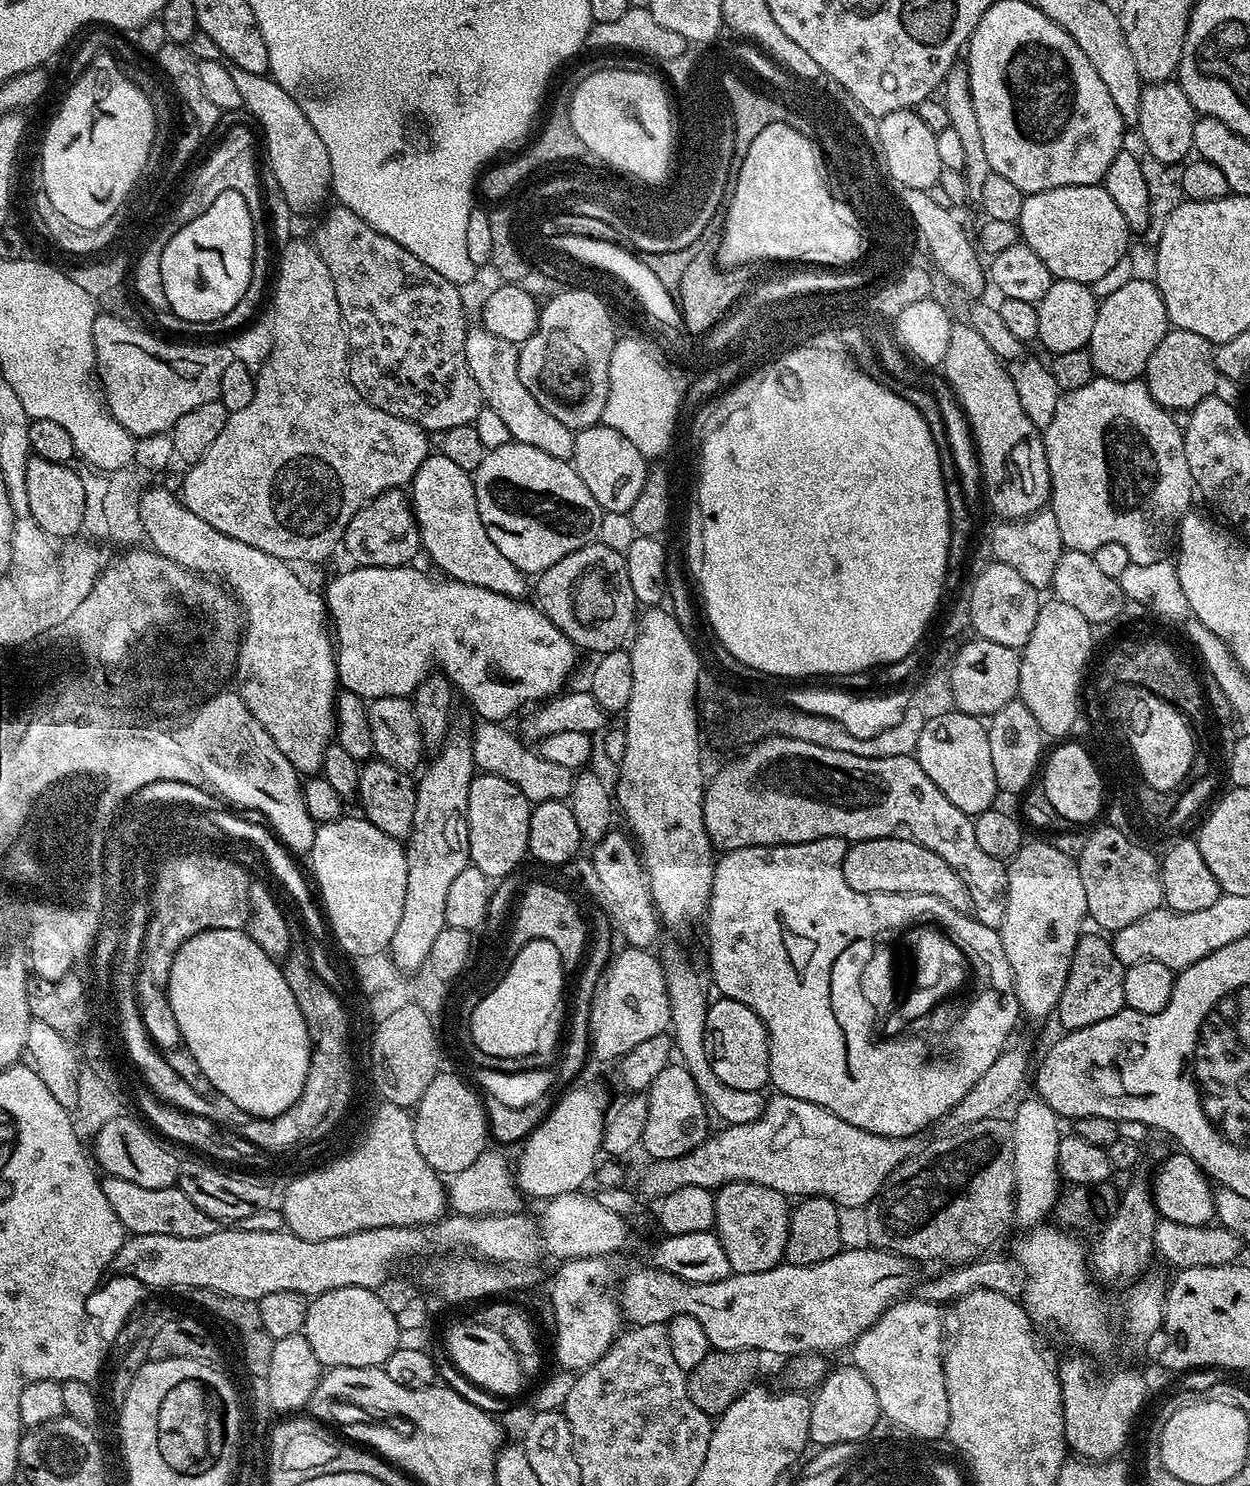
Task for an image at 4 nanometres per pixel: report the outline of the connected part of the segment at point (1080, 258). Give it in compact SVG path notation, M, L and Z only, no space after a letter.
M1075 184L1025 195L1018 223L1023 243L1028 244L1030 250L1034 250L1038 258L1042 258L1042 262L1046 262L1053 277L1058 280L1073 280L1091 286L1130 252L1130 233L1126 226L1126 218L1122 218L1114 198L1110 198L1110 194L1106 194L1106 190L1100 184Z

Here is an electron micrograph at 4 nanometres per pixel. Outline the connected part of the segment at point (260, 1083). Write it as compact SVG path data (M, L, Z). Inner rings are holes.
M210 929L189 938L177 950L170 970L168 980L168 998L173 1008L174 1018L178 1020L178 1030L181 1031L182 1044L187 1049L198 1066L202 1068L211 1087L220 1092L223 1099L234 1102L234 1104L246 1112L249 1117L272 1117L282 1114L288 1107L293 1106L295 1100L303 1092L303 1083L306 1082L308 1067L311 1064L311 1056L314 1053L312 1043L309 1040L306 1022L303 1020L302 1011L298 1008L294 994L287 985L281 965L275 959L262 952L257 942L251 940L247 932L238 929Z

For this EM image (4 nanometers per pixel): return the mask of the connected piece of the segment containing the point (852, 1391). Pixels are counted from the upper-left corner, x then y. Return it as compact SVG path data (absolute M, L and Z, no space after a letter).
M854 1366L847 1367L833 1367L815 1389L816 1397L811 1397L808 1438L813 1445L854 1443L871 1437L875 1424L882 1419L878 1394L874 1394L874 1386L866 1382L866 1374Z

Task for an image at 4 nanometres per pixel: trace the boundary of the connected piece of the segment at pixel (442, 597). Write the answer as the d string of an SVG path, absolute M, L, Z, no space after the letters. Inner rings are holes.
M359 566L349 567L349 572L344 572L341 576L336 576L328 584L328 592L323 593L326 611L330 617L330 628L334 633L334 651L336 653L336 675L339 683L347 691L363 696L365 701L371 702L376 699L386 698L387 696L411 697L415 693L416 687L433 671L432 663L436 663L441 673L448 677L453 689L460 692L468 699L468 704L480 715L479 719L484 722L504 722L511 712L519 710L523 704L535 705L537 702L547 701L557 695L565 687L564 683L568 680L568 675L572 672L572 667L576 664L578 649L575 644L558 630L544 617L535 603L527 599L498 594L489 588L479 588L473 584L463 584L457 580L439 578L431 580L424 572L419 572L416 566L405 566L403 568L362 568Z

